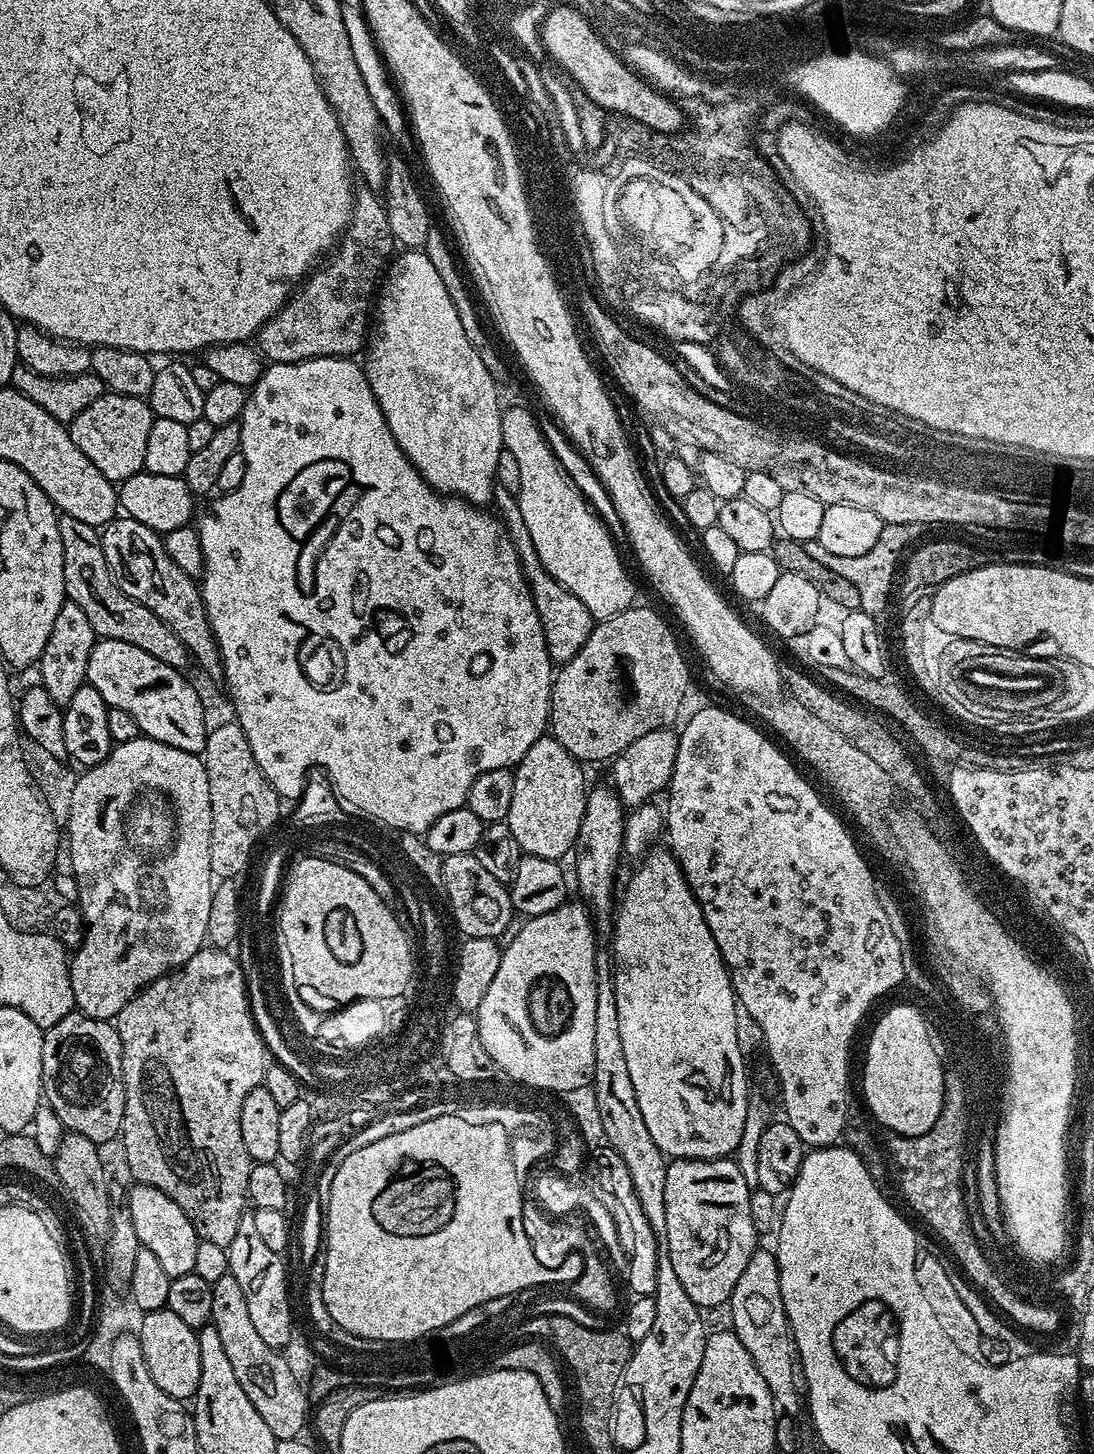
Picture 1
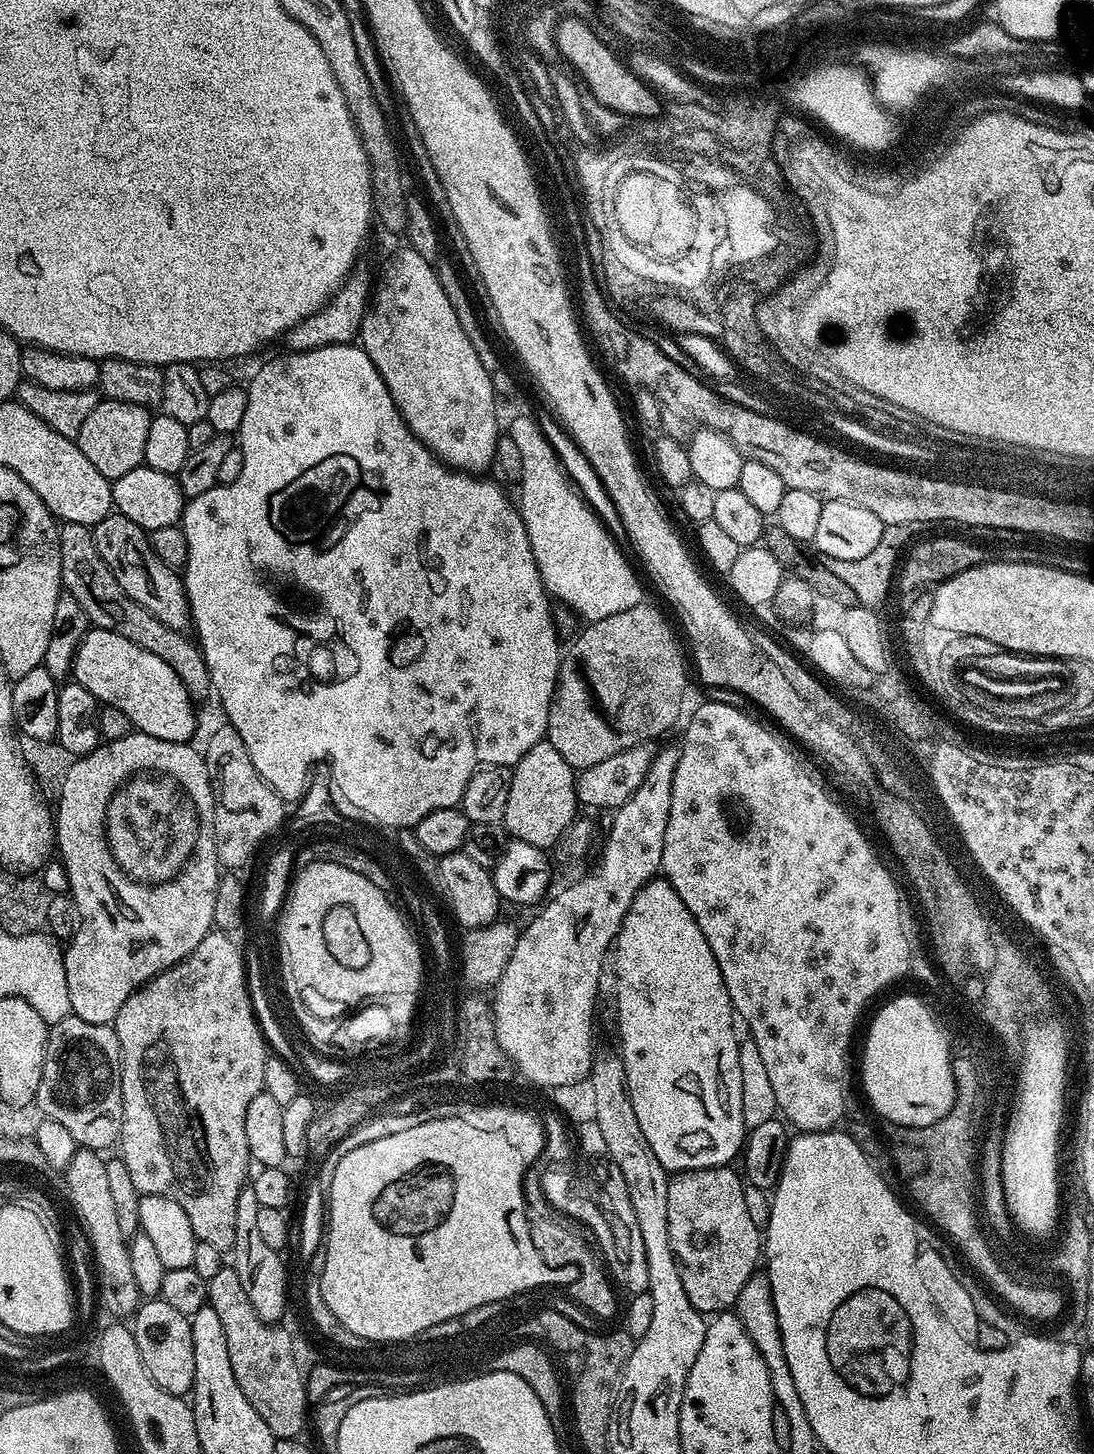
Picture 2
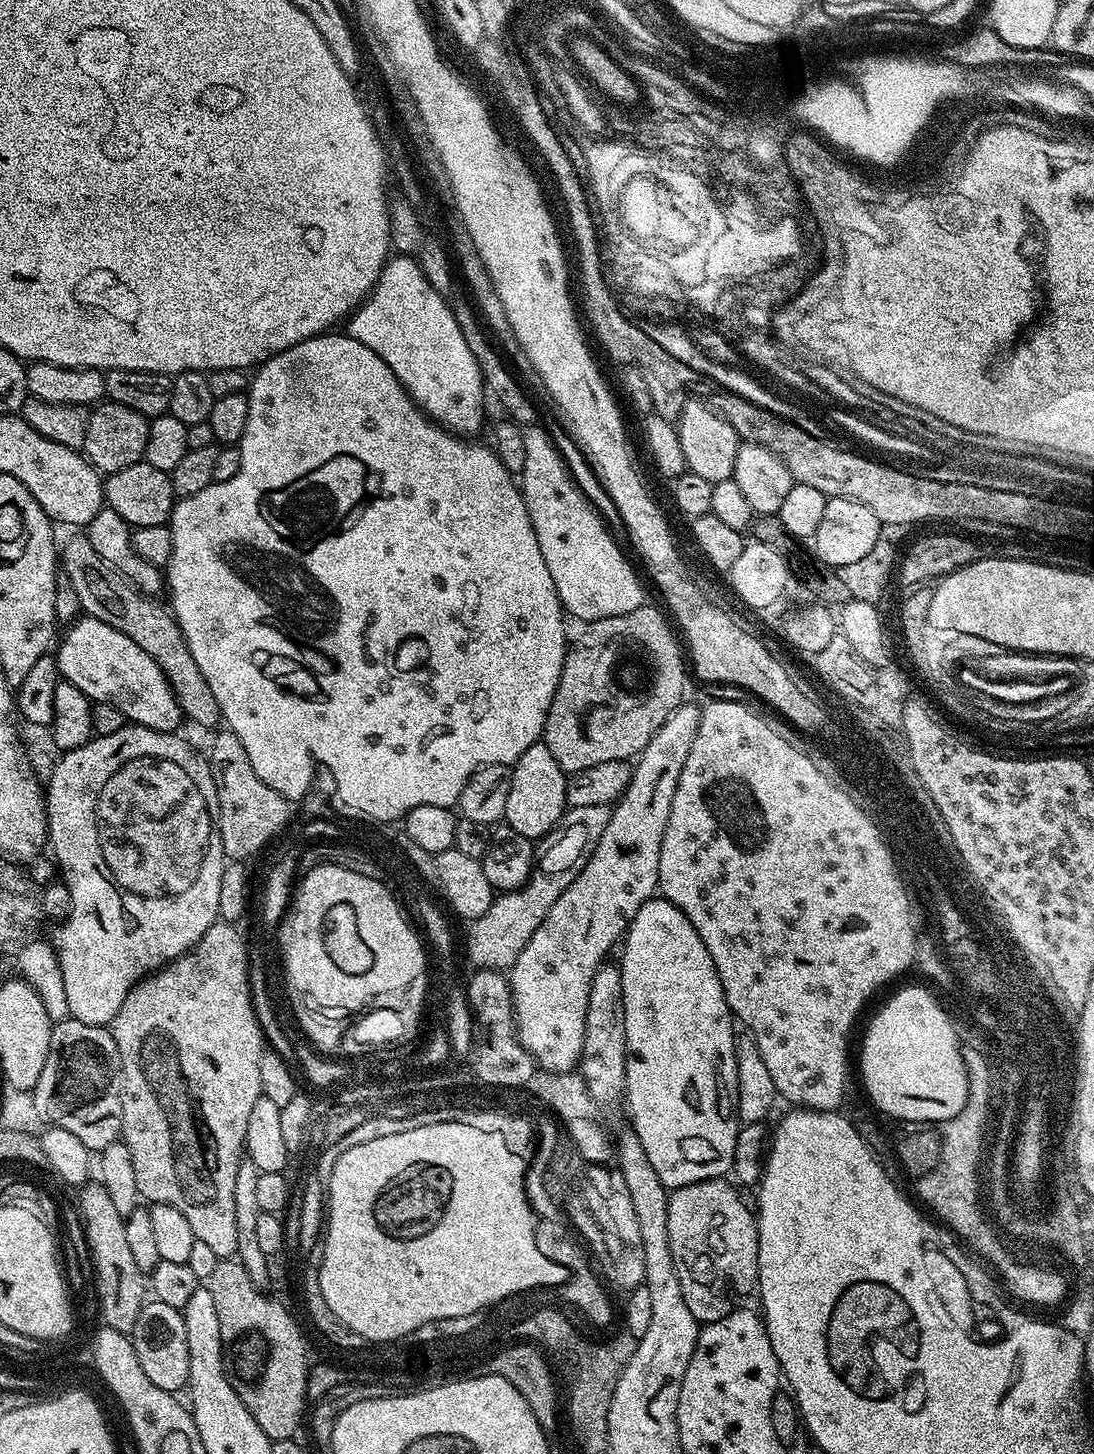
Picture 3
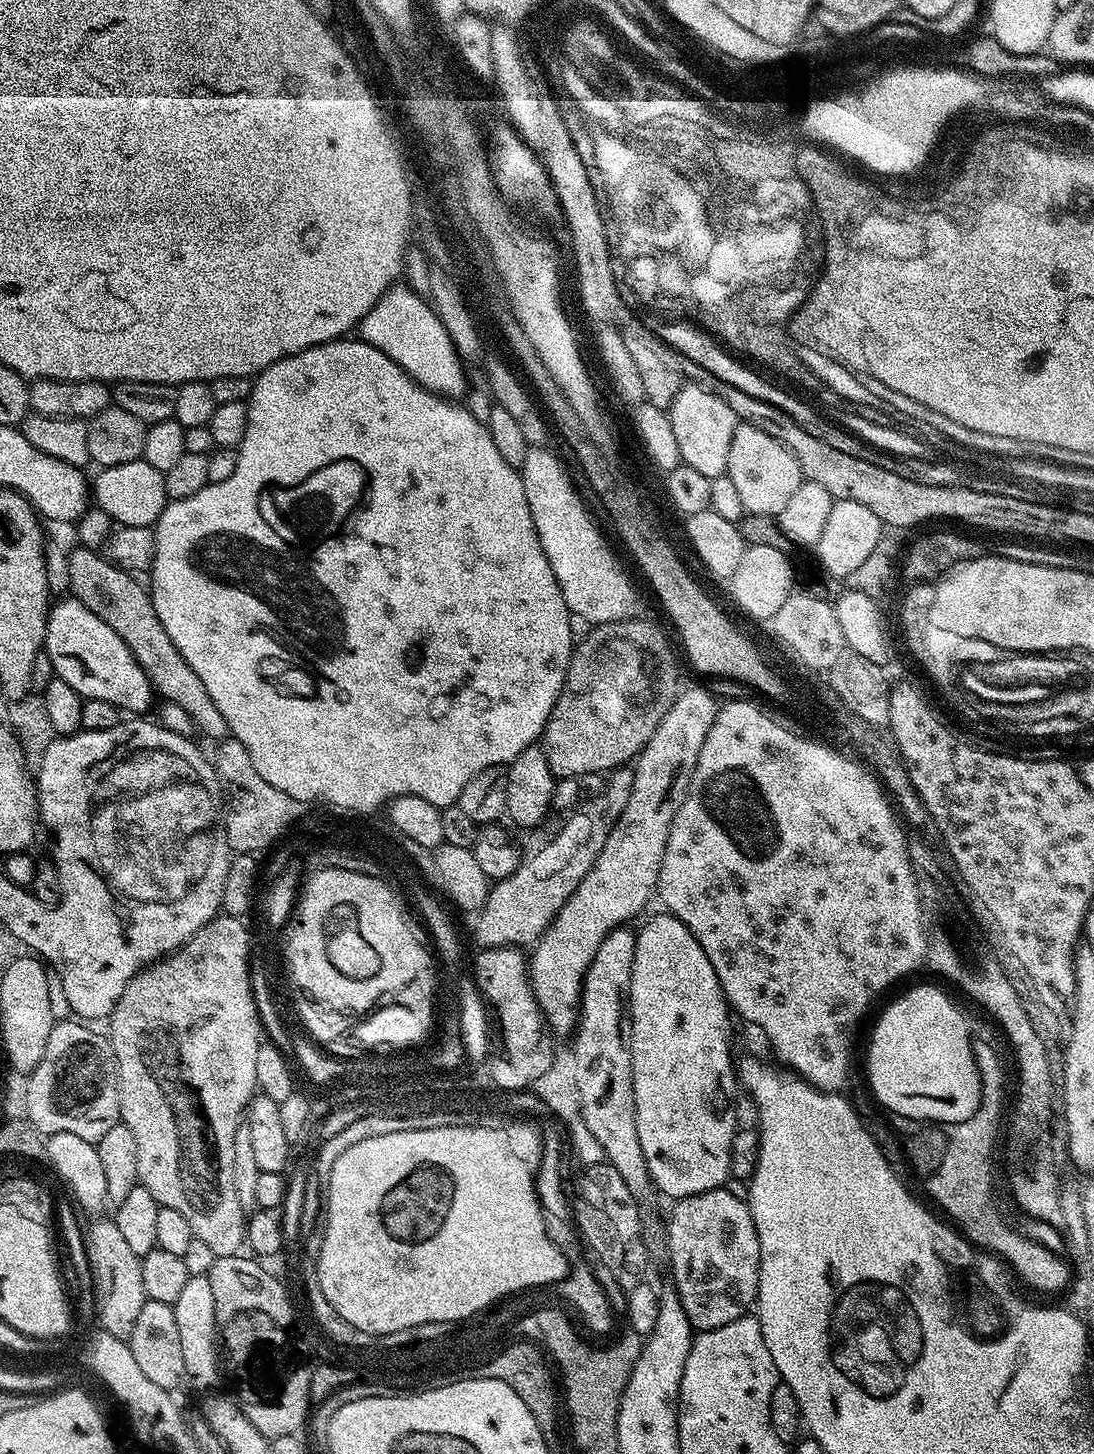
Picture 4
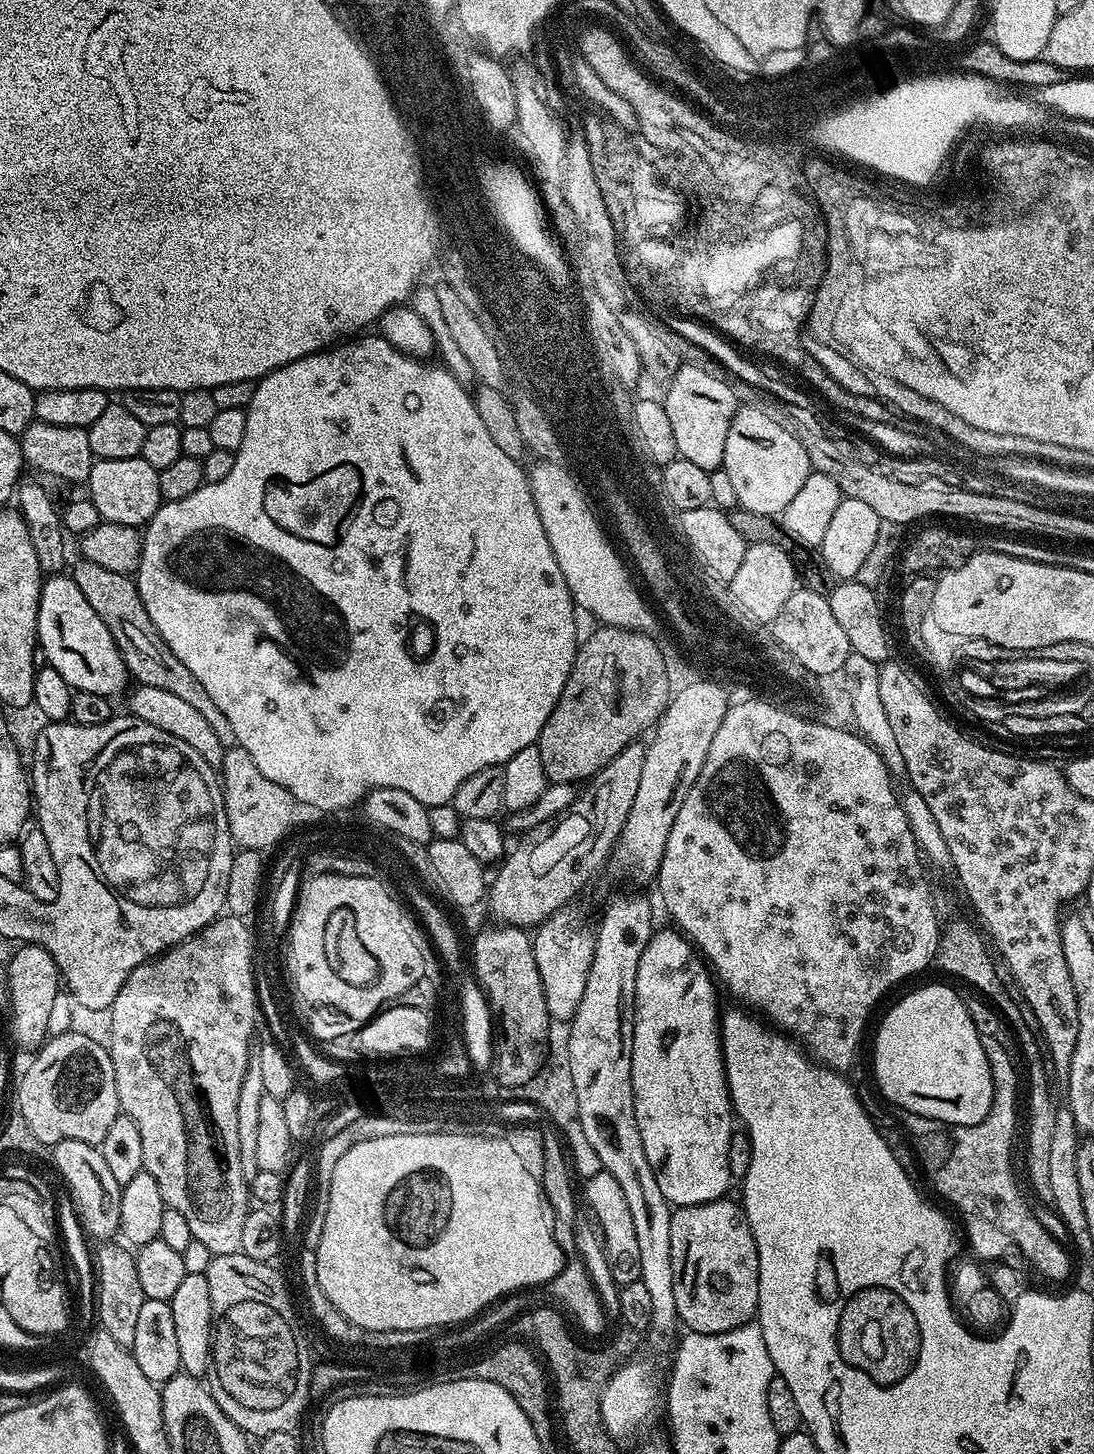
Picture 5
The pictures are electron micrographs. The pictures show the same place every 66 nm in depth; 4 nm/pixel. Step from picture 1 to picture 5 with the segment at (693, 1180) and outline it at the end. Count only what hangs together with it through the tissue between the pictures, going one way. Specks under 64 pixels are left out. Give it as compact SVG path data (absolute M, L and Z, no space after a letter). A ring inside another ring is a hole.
M729 1198L676 1208L670 1218L670 1258L674 1266L674 1306L679 1323L689 1332L722 1334L753 1323L758 1306L758 1250L744 1209Z

